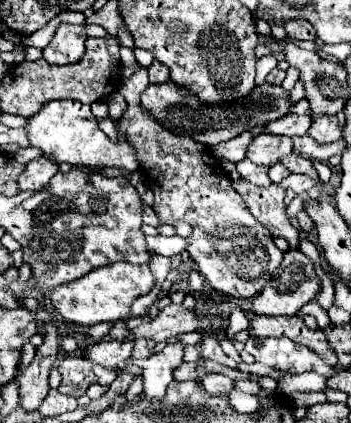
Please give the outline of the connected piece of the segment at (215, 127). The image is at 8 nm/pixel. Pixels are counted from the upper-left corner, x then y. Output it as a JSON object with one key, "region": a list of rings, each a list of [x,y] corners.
{"region":[[[169,80],[165,84],[149,84],[141,96],[141,104],[167,130],[177,132],[181,136],[189,136],[205,146],[213,146],[213,144],[219,144],[219,142],[239,136],[247,128],[267,124],[271,120],[277,120],[277,118],[289,114],[293,100],[281,86],[273,86],[273,84],[265,82],[263,86],[255,86],[249,96],[233,100],[225,106],[211,106],[211,104],[205,104],[203,100],[199,100],[199,96],[193,96],[193,92],[189,92],[187,88],[181,88]]]}

